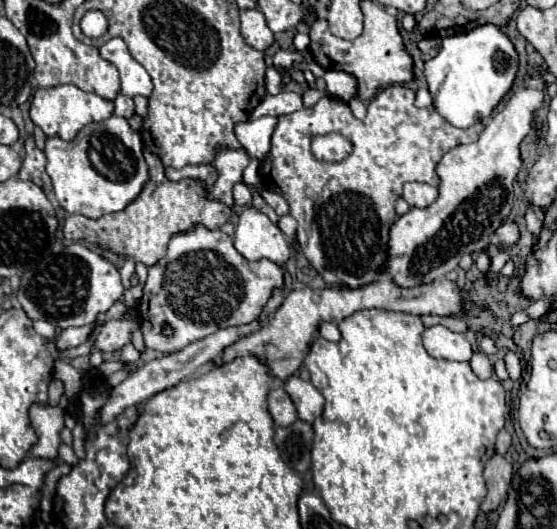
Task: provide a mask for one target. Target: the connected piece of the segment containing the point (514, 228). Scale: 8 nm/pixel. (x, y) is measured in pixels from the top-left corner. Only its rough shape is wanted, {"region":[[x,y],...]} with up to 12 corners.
{"region":[[510,219],[494,233],[500,249],[518,241],[518,225]]}

